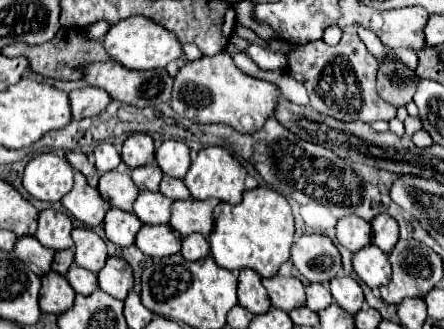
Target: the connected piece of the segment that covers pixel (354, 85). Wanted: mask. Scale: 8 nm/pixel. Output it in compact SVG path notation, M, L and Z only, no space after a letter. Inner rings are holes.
M345 31L337 45L325 45L323 41L311 41L307 45L295 45L287 53L287 73L301 81L311 97L311 107L319 113L331 115L341 121L391 121L395 107L383 101L375 89L377 59L365 49L359 35Z

